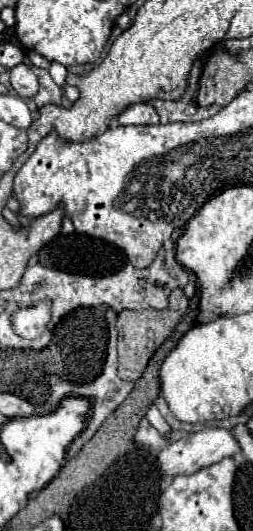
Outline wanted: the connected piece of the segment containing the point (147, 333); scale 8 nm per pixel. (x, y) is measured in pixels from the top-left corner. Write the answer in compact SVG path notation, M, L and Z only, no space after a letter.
M175 289L175 303L171 303L169 309L165 309L163 313L153 311L153 309L121 311L119 313L117 329L119 329L119 377L121 379L135 383L143 375L151 355L173 333L173 329L177 327L179 319L187 311L187 307L189 307L189 301L187 301L185 293L181 289Z

